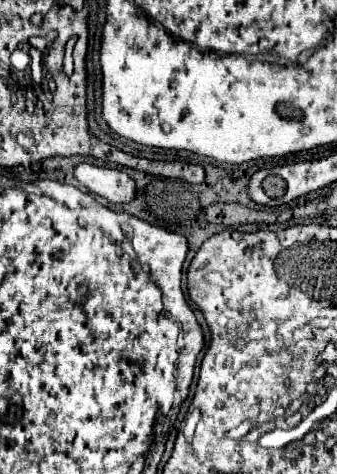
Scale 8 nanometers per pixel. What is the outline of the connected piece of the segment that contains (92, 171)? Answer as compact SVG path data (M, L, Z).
M80 163L74 175L92 193L106 197L112 203L130 203L136 197L136 181L128 177L126 171L96 167L92 163Z

